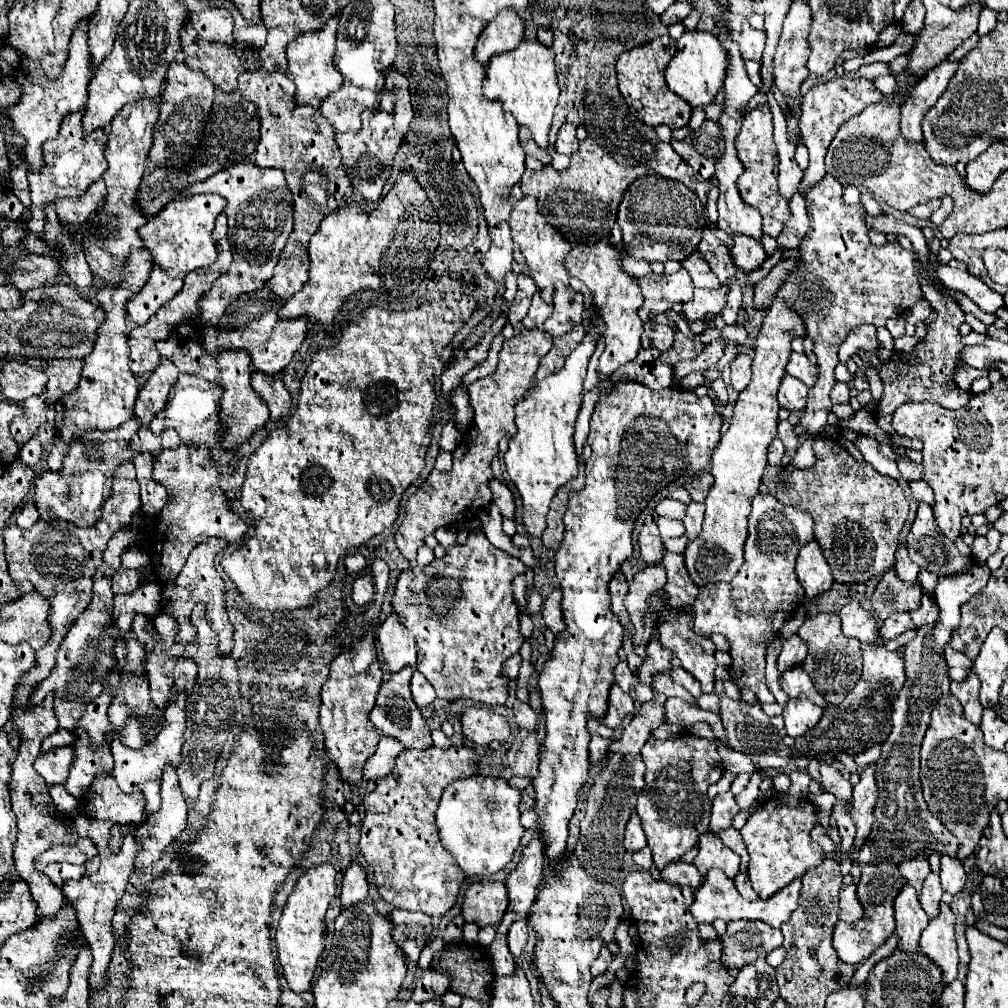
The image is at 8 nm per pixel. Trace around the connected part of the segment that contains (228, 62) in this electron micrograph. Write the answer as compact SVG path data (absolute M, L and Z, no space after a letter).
M191 20L183 26L181 32L183 58L189 68L203 70L217 84L219 90L233 92L237 90L237 76L245 72L239 58L227 44L205 42L197 36Z

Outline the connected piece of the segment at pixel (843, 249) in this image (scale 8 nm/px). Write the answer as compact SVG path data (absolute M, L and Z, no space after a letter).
M825 176L807 192L811 228L799 246L799 268L777 292L777 298L787 300L787 304L803 316L807 336L815 342L813 352L817 356L819 380L809 388L807 408L801 418L801 426L807 428L807 434L817 434L827 426L827 416L833 406L829 398L835 384L833 370L839 364L837 350L849 330L861 324L873 324L875 328L885 326L889 318L901 316L923 298L915 276L913 251L903 250L897 241L873 246L863 222L863 206L845 204L841 194L843 186L833 176Z

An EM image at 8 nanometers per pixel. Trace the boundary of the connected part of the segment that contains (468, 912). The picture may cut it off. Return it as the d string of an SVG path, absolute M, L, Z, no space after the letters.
M473 882L461 906L463 920L475 922L479 928L497 926L507 910L509 898L503 882Z

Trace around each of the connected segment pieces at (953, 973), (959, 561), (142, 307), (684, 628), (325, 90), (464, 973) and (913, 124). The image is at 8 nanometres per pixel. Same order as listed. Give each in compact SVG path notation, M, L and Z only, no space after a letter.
M941 904L941 912L923 930L919 952L925 954L943 974L943 984L949 986L957 978L957 942L955 942L955 914L947 904Z
M919 502L915 522L907 536L909 558L937 576L953 576L967 572L975 562L969 556L959 554L957 546L939 532L935 518L931 516L931 506Z
M157 264L153 266L153 272L147 280L147 284L141 288L141 292L127 304L127 314L129 318L143 326L147 324L147 320L167 302L171 300L171 296L175 296L175 292L179 292L183 286L181 278L169 278L163 268L159 268Z
M667 606L663 610L663 620L659 622L659 636L661 636L659 640L661 640L661 644L667 650L671 650L681 660L681 666L699 680L701 690L707 692L707 694L711 694L713 692L713 682L715 682L713 672L717 668L717 662L715 662L715 644L711 640L705 640L703 636L697 636L693 632L693 628L691 628L691 620L693 620L693 612L691 610L679 610L679 612L675 612L675 608Z
M335 14L323 28L313 30L313 32L305 32L301 36L297 36L289 46L287 46L287 60L289 60L289 68L287 68L287 78L295 82L297 86L297 96L295 100L299 100L299 104L311 104L311 106L321 106L321 102L337 92L343 84L343 78L339 76L339 72L333 66L333 56L335 56L335 32L337 32L337 22L339 22L339 14Z
M447 944L431 960L431 968L451 978L449 990L463 996L489 1002L491 982L495 978L491 956L481 944Z
M943 62L911 90L907 102L901 108L901 132L907 140L923 142L921 120L927 108L931 108L937 102L937 98L945 92L955 72L957 72L957 62Z

